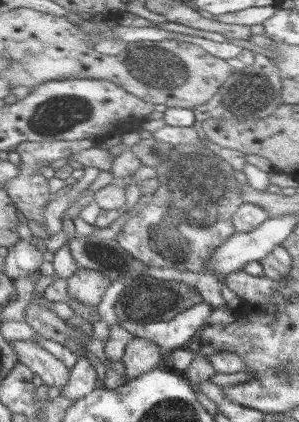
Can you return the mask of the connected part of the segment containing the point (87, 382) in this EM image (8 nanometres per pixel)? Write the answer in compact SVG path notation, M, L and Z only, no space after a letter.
M78 357L69 372L66 386L59 389L59 396L75 401L95 389L96 373L86 357Z

